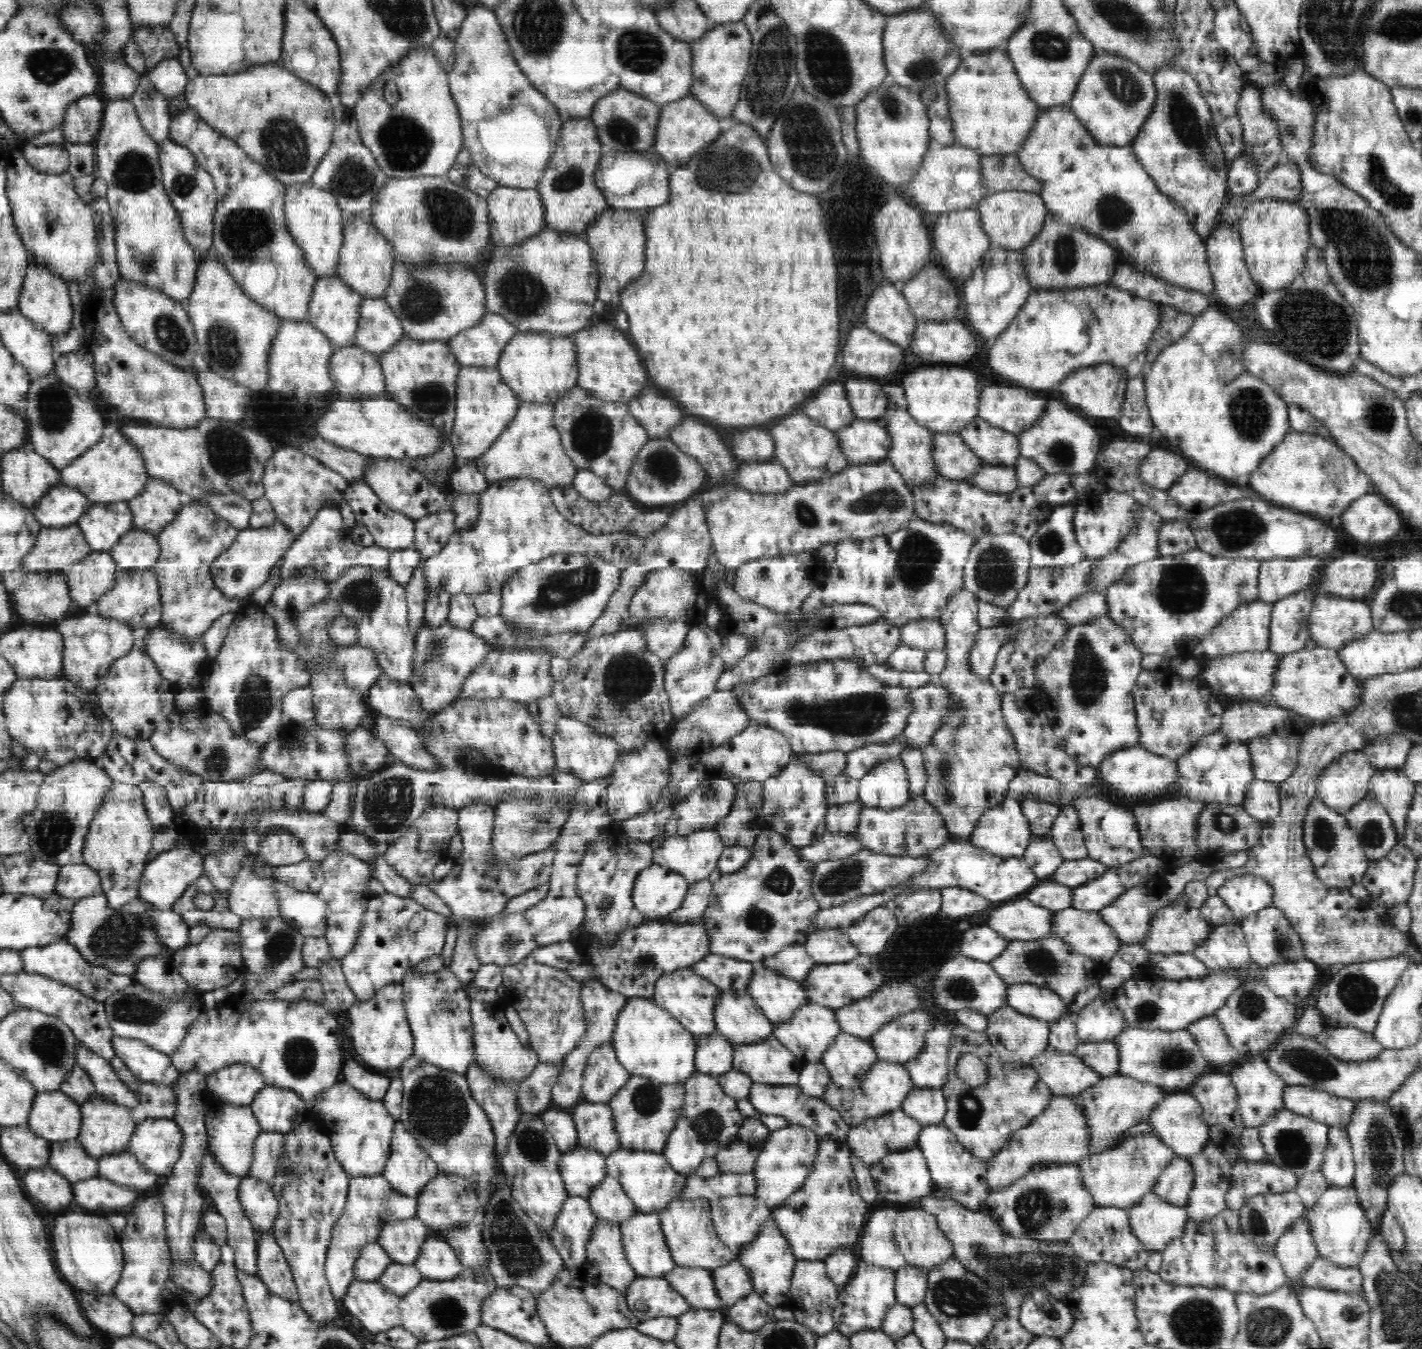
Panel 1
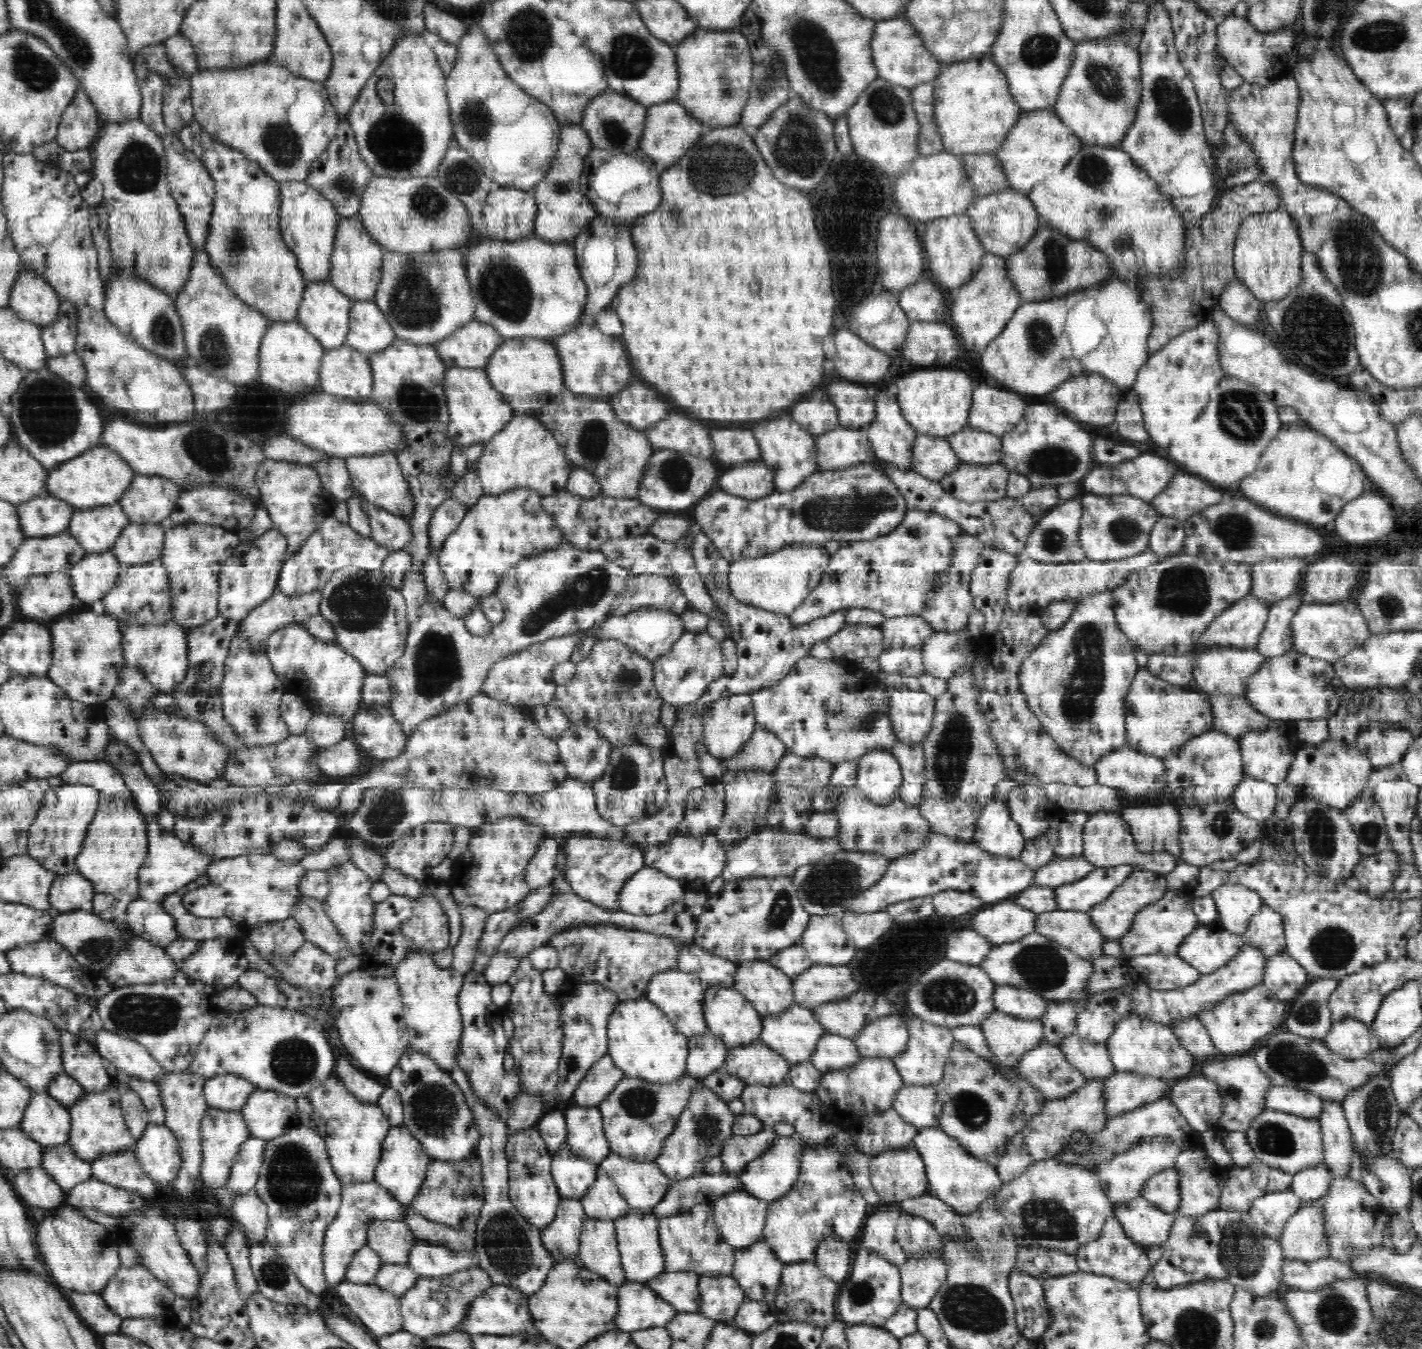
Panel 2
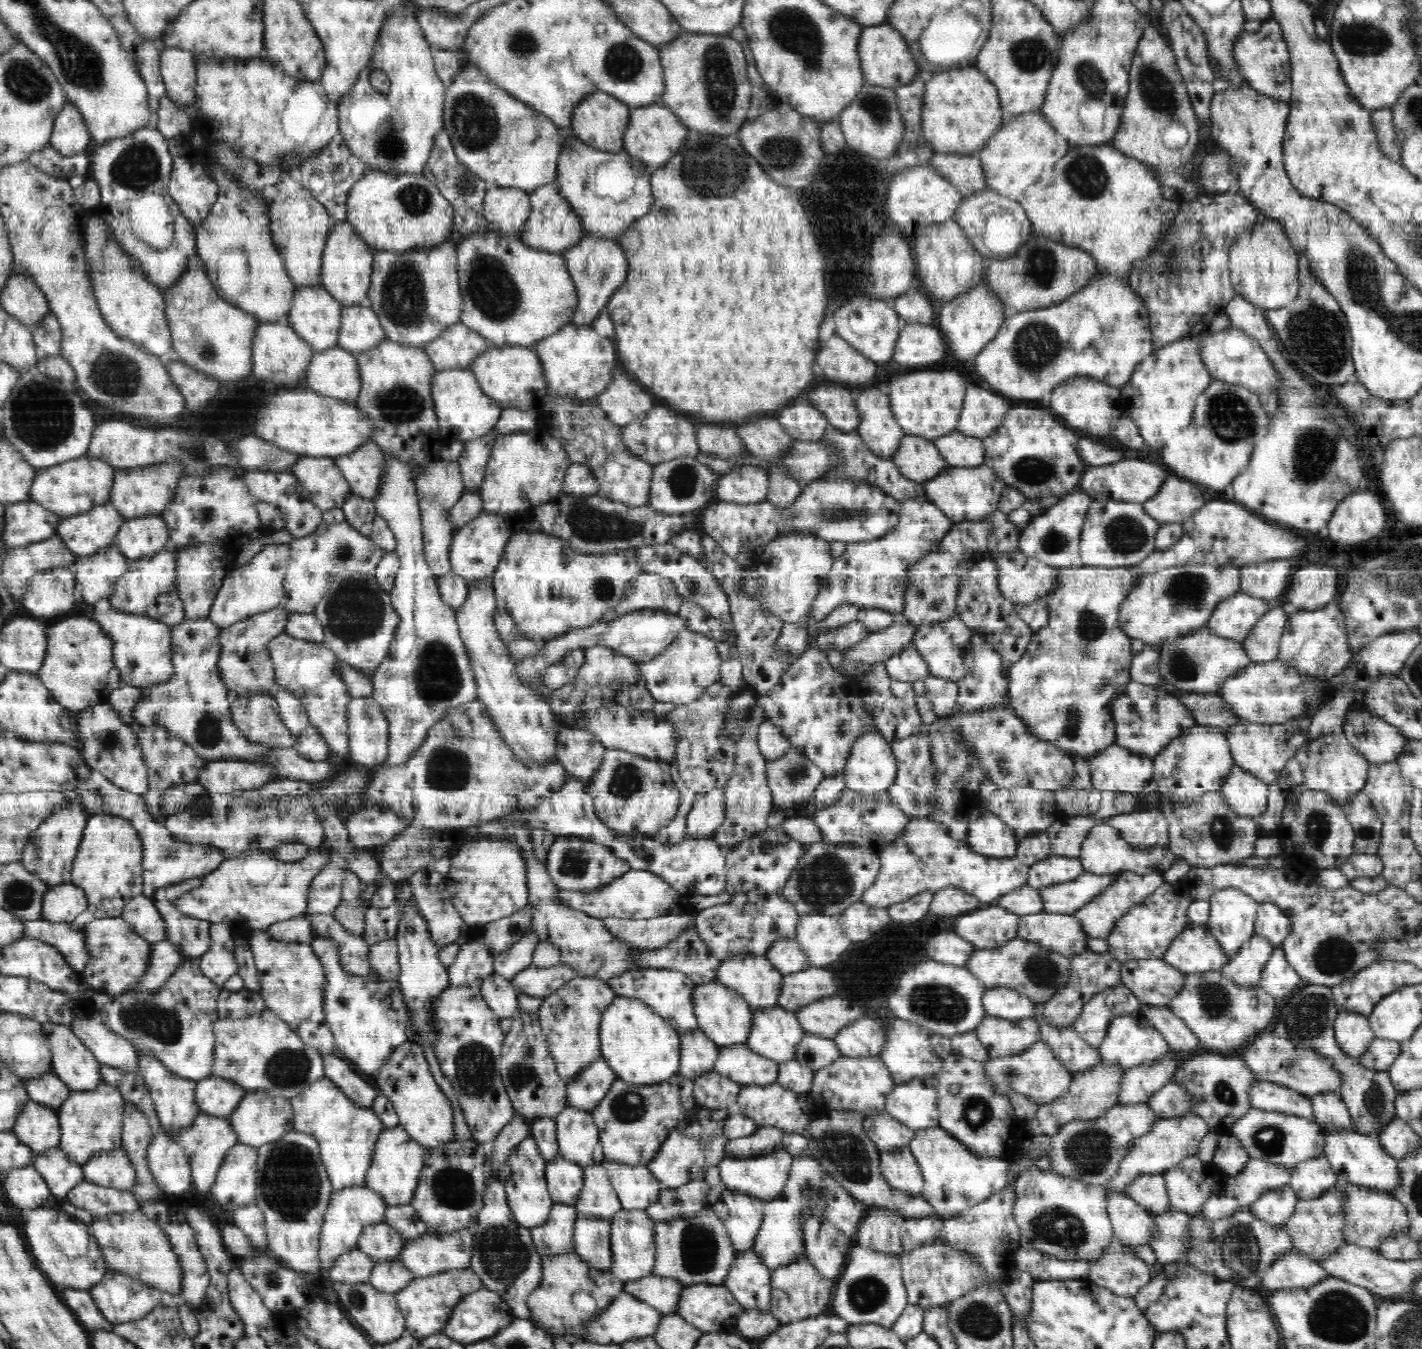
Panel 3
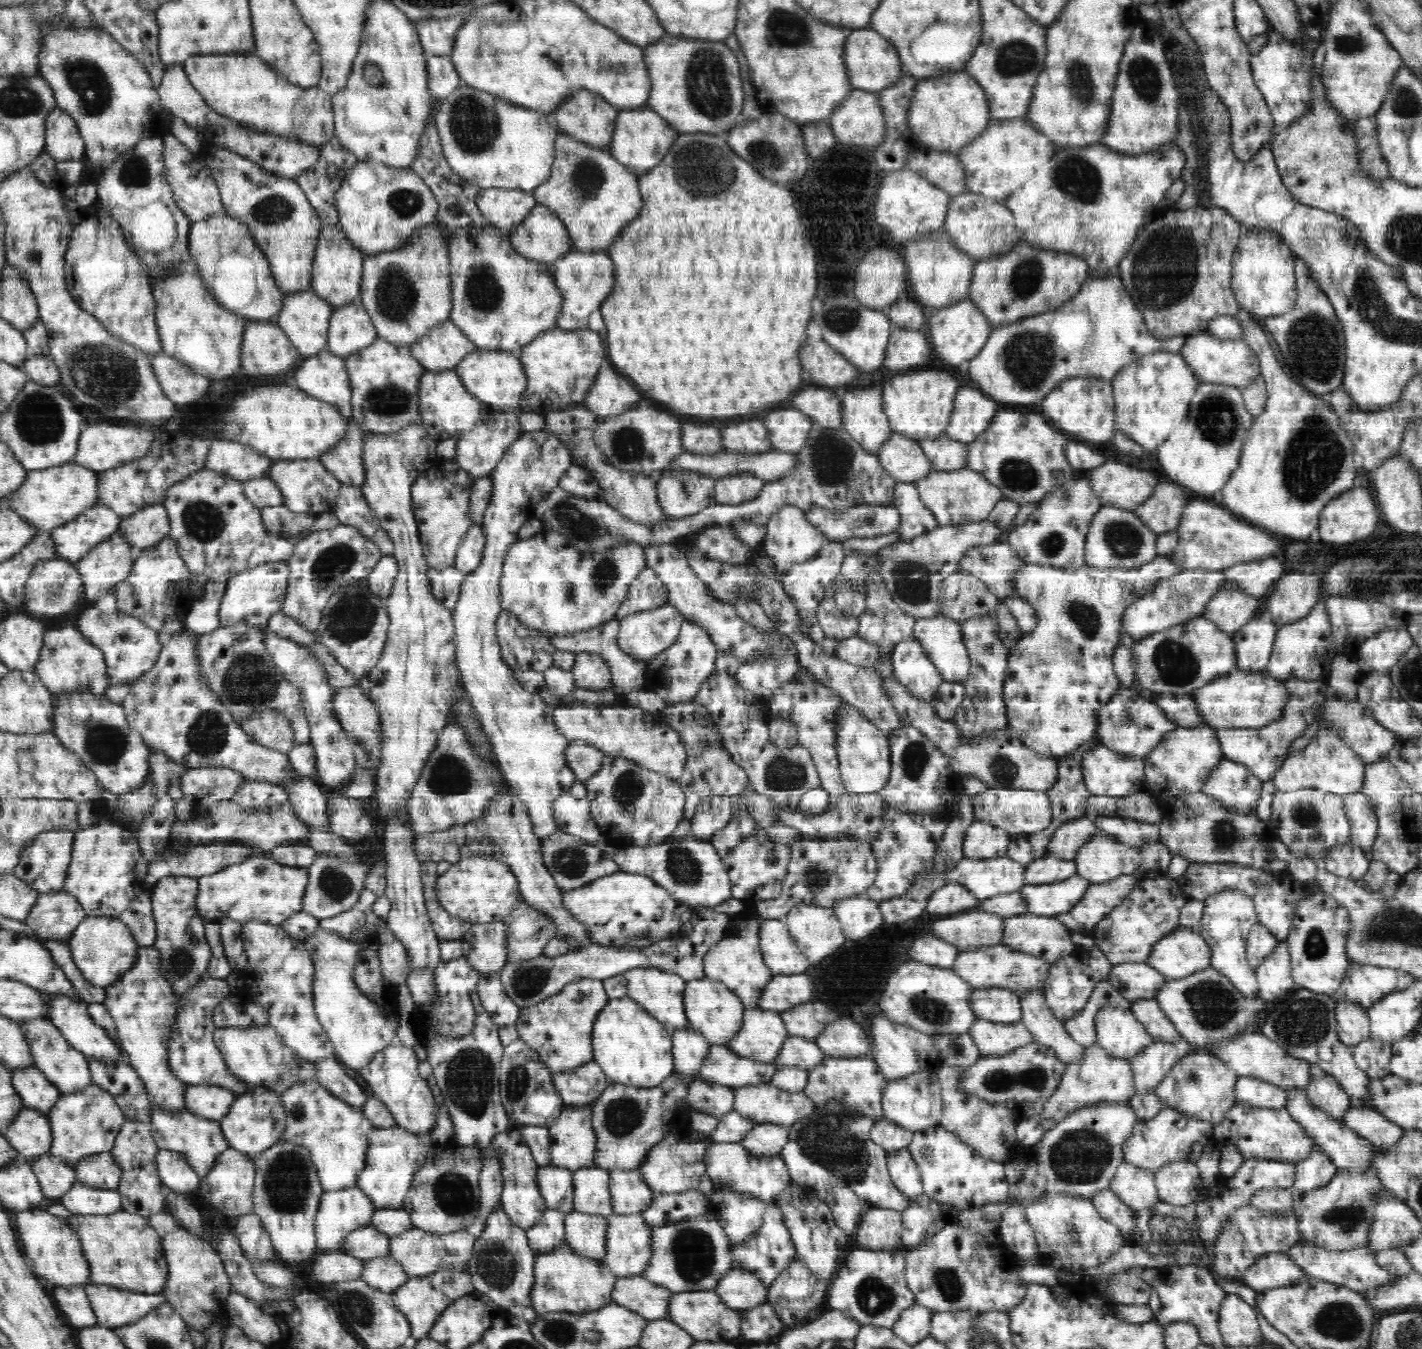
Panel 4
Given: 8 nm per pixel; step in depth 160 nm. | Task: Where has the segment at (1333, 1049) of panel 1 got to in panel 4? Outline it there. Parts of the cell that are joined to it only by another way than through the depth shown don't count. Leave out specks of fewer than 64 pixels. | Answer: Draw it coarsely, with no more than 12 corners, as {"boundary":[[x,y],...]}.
{"boundary":[[1338,1002],[1339,1040],[1350,1048],[1370,1038],[1367,1010]]}

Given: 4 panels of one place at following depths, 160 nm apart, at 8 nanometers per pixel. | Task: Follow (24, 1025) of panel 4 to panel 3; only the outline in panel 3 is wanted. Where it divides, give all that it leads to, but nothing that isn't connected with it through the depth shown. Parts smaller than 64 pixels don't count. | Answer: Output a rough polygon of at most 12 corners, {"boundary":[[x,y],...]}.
{"boundary":[[42,1023],[52,1073],[72,1091],[103,1082],[101,1064],[68,1025]]}

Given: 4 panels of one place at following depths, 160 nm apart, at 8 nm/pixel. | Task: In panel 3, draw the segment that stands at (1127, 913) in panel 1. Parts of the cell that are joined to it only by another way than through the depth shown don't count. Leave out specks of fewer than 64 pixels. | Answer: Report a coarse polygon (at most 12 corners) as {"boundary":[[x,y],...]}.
{"boundary":[[1121,872],[1071,915],[1106,938],[1129,908],[1164,884],[1161,873]]}

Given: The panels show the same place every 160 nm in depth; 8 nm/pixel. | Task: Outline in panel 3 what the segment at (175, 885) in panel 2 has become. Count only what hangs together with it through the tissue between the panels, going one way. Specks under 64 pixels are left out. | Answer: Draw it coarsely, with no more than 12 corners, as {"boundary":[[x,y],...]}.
{"boundary":[[102,773],[75,790],[90,815],[130,821],[143,844],[143,895],[205,877],[220,849],[176,841],[143,795]]}

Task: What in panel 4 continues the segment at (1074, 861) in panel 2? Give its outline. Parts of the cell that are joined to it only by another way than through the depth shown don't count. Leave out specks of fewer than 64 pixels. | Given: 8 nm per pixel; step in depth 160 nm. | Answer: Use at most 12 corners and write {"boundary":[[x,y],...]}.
{"boundary":[[1052,854],[1025,865],[1026,885],[1050,884],[1076,874],[1073,860]]}

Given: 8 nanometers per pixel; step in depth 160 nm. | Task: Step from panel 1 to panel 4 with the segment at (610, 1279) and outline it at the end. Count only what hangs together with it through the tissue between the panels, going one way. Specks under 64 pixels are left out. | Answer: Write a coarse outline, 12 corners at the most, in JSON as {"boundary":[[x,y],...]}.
{"boundary":[[565,1213],[565,1244],[601,1262],[607,1217]]}

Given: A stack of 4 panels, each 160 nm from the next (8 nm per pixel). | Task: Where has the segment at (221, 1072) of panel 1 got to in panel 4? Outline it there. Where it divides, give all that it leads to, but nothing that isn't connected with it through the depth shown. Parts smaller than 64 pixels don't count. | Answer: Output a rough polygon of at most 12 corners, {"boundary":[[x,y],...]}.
{"boundary":[[187,1085],[184,1110],[219,1121],[238,1096],[221,1086]]}

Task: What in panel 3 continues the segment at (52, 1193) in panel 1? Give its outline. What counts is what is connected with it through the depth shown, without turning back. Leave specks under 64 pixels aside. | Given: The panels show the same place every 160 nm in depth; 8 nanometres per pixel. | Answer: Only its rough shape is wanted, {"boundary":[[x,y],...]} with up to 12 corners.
{"boundary":[[32,1164],[5,1172],[2,1190],[18,1208],[52,1198]]}

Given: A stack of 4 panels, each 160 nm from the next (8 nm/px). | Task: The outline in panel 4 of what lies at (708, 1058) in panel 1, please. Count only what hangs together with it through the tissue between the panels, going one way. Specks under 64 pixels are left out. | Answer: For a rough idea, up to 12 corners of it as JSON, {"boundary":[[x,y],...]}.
{"boundary":[[672,1032],[675,1074],[702,1068],[711,1045],[698,1032]]}

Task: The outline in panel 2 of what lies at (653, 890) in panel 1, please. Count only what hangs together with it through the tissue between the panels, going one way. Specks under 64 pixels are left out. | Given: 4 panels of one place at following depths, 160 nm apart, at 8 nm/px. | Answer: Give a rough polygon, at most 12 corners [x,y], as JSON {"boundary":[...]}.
{"boundary":[[642,867],[618,893],[634,915],[664,912],[687,887]]}

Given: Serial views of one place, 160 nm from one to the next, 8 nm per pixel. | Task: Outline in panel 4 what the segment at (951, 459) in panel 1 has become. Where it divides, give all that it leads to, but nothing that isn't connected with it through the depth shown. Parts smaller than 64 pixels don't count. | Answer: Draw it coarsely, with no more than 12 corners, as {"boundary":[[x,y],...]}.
{"boundary":[[892,433],[876,453],[896,480],[932,471],[919,441]]}

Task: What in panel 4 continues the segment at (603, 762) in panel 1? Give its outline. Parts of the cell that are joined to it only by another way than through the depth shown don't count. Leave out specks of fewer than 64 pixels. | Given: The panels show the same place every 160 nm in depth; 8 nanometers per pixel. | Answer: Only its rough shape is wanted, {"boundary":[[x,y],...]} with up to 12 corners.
{"boundary":[[582,740],[570,741],[566,762],[577,780],[602,768],[605,754]]}

